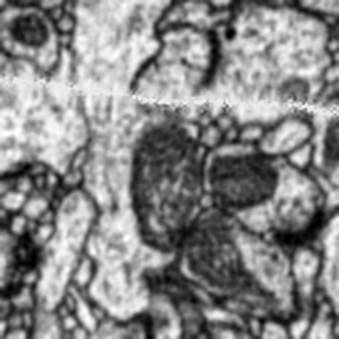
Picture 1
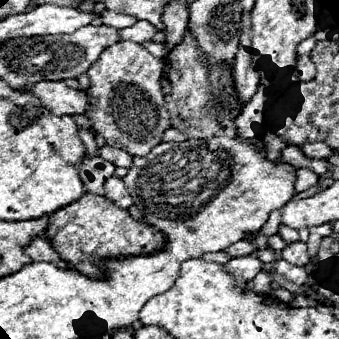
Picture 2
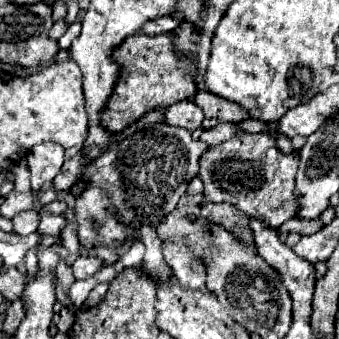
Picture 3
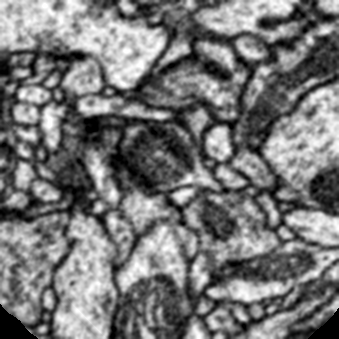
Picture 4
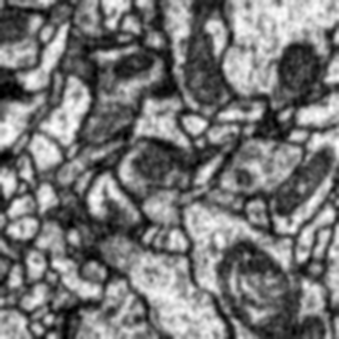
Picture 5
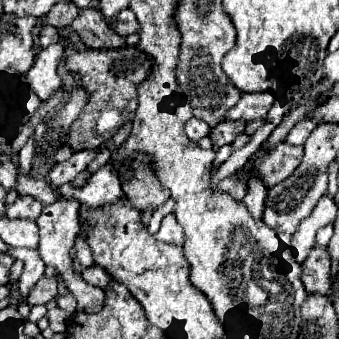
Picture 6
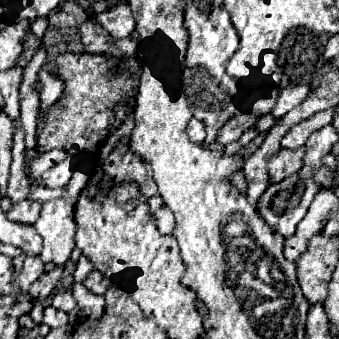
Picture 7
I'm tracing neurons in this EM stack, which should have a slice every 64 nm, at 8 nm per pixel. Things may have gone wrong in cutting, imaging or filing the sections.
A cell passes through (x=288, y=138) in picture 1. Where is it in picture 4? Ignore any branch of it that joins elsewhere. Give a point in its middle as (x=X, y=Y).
(x=328, y=230)

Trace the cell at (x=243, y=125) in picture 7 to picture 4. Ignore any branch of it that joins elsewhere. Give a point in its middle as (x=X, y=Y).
(x=231, y=180)

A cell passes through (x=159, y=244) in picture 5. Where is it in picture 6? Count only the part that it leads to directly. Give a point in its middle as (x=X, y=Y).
(x=170, y=232)

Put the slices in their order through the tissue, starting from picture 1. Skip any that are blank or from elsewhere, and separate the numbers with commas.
1, 2, 3, 4, 5, 6, 7

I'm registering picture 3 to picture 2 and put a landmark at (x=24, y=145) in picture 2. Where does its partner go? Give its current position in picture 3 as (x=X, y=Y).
(x=278, y=69)

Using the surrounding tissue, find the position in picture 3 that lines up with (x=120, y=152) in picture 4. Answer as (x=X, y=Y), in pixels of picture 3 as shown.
(x=121, y=190)

